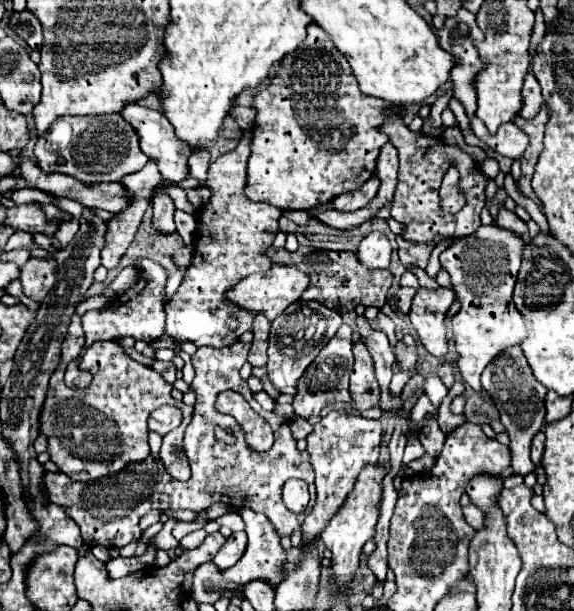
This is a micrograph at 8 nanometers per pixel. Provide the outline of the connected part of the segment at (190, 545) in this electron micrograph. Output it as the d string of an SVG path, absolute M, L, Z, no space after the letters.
M204 529L195 530L185 536L185 539L180 541L180 547L183 549L195 549L195 545L199 545L201 541L204 541L205 535L207 535Z

